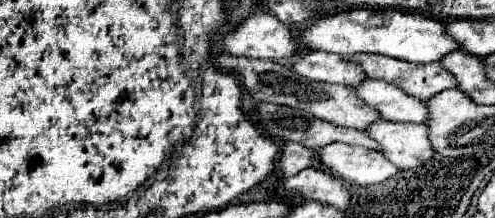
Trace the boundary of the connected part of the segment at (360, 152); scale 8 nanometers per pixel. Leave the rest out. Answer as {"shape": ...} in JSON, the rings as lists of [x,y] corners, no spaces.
{"shape":[[[330,143],[318,151],[318,161],[334,175],[356,185],[374,185],[396,175],[400,169],[392,165],[380,151]]]}

